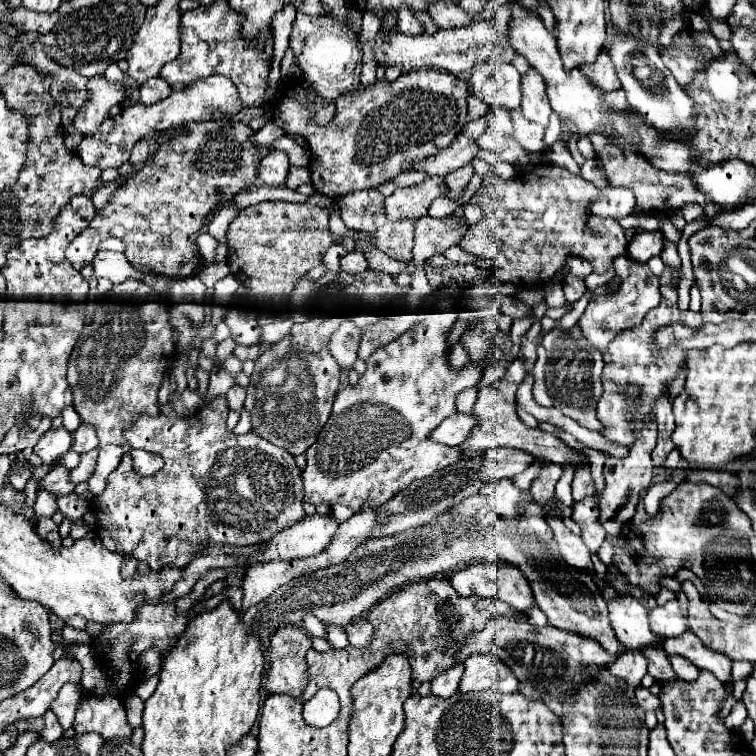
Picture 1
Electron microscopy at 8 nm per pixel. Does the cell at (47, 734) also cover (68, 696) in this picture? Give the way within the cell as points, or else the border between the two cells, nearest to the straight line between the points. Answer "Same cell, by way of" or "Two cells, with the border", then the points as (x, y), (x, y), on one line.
Two cells, with the border (49, 709), (52, 710), (54, 714), (56, 714), (64, 730), (72, 730)

